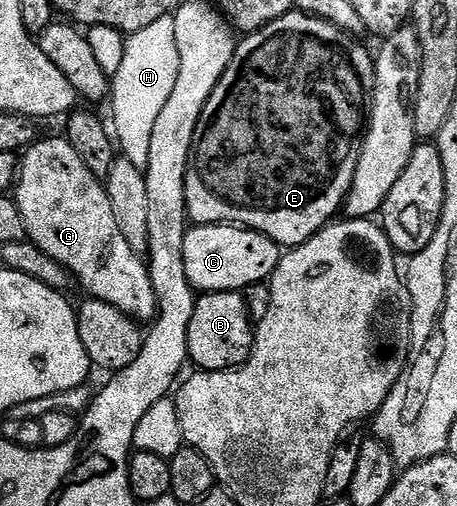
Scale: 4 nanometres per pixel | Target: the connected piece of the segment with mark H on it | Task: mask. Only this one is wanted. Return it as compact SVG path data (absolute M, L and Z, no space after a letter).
M171 16L154 20L154 24L142 28L142 32L127 35L126 56L122 56L122 65L110 78L110 126L119 153L139 170L147 170L150 164L150 135L166 100L170 100L170 92L174 92L179 67L178 40L174 36Z

